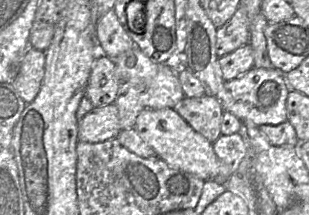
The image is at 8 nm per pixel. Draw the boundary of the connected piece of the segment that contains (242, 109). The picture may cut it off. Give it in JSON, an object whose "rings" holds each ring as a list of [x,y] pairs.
{"rings":[[[253,66],[243,75],[227,80],[217,95],[222,108],[238,117],[243,123],[261,126],[263,124],[277,125],[288,120],[286,101],[291,90],[285,74],[276,68],[260,68]]]}

